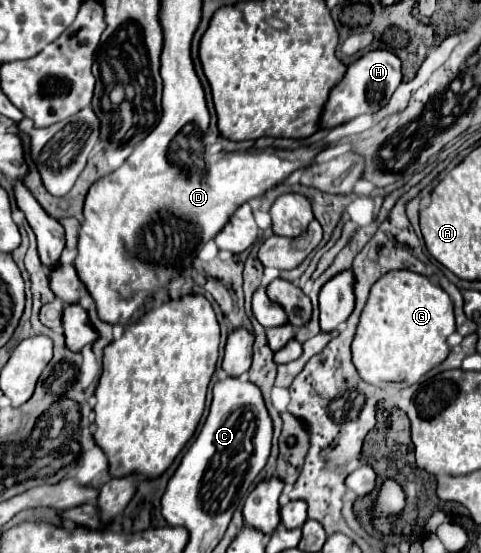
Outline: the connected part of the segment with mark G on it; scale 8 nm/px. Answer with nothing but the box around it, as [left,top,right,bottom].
[351,270,455,388]

